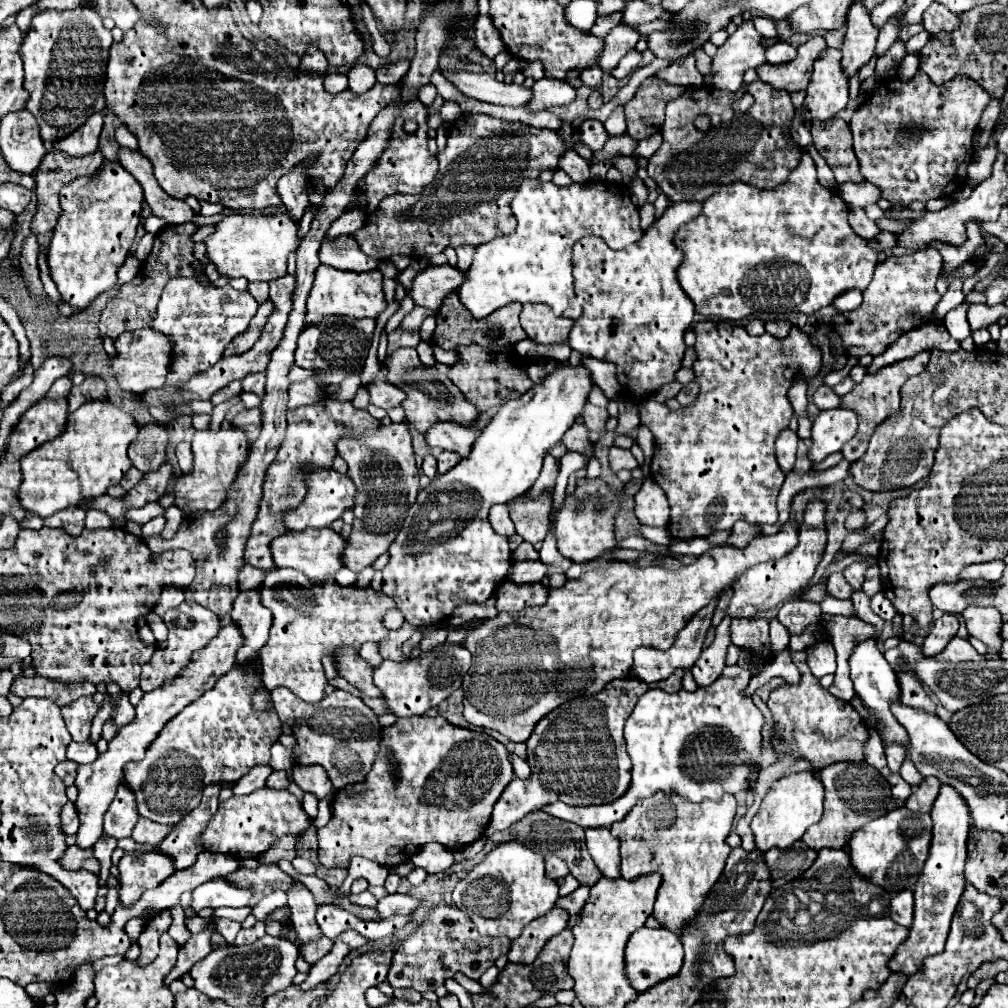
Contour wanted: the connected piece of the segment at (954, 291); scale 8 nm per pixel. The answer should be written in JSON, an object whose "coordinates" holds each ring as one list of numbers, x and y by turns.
{"coordinates":[[954,280,948,286,948,292,942,296,942,300,937,304,934,316,943,319,944,316,952,309,964,302,962,294,962,280]]}

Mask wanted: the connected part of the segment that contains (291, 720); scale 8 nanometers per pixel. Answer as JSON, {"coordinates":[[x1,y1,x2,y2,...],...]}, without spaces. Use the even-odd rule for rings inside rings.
{"coordinates":[[276,688,270,694,280,720,284,724,288,722,294,730,294,738,298,742,294,756,298,764,324,766,334,788,344,788,364,780,376,760,376,752,380,752,382,726,378,724,378,716,362,702,362,698,336,690,320,704,308,704,294,696,288,688]]}

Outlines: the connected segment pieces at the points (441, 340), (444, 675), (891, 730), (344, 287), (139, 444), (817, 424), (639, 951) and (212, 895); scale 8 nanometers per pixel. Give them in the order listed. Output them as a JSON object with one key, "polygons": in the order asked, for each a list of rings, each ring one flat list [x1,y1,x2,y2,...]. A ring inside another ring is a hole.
{"polygons":[[[444,300,440,312,436,314,436,330,432,336,432,344,440,346,444,350,452,350,458,346,468,346,468,344,478,344,482,348,492,348,492,346,512,346,520,340,524,340,524,330,520,328,520,310,522,304,508,304,504,308,498,308,492,312,492,316,486,316,484,320,472,320,468,308,464,308,460,302,452,304,448,308,448,300]],[[426,654,418,658,410,658,406,662,384,660,374,670,374,684,384,692,386,704,392,714,406,716,422,716,428,708,438,706,444,698,448,698,454,690,462,686,462,676,468,666,452,666,454,658,426,658]],[[864,640,854,648,854,652,850,656,850,678,854,682,856,694,860,696,860,700,868,706,868,710,874,716,882,744,884,746,900,744,902,748,908,750,908,732,904,732,904,728,900,728,900,722,896,722,896,718,890,712,890,706,900,698,900,684,896,680,896,672,890,668,890,664,882,656,882,652,876,648,874,640]],[[320,264,316,268,314,286,308,296,306,322,318,324,320,318,326,314,338,314,338,316,350,316,350,318,378,318,388,306,382,290,382,280,384,276,378,268,368,272,344,272,344,270,336,270,326,264]],[[144,424,138,430,136,440,128,448,128,456,132,466,140,472,156,470,160,464,166,462,166,446,168,446,170,428,162,424]],[[832,408,828,412,820,412,812,424,812,448,808,450,808,458,812,462,822,462,832,452,840,452,848,440,856,434,858,416,852,410]],[[640,928,630,936,630,940,626,944,626,976,628,976,628,982,638,992,644,992,650,986,678,974,678,970,682,966,682,956,684,956,684,952,682,952,680,936,676,936,674,932,664,930,664,928,656,928,656,930]],[[226,878,220,880,210,880,204,882,202,886,198,886,192,892,192,908,196,912,200,912,202,908,218,908,218,906,234,906,234,908,242,908,248,906,250,900,254,896,254,888,240,888,234,886,232,882,228,882]]]}

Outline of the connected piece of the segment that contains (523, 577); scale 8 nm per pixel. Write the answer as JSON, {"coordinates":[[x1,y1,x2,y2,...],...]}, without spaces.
{"coordinates":[[524,560,524,562,514,562,510,572,508,572,508,580,516,582,516,584,526,584,526,582,540,582,546,572,548,572,548,564,544,564,542,560]]}

